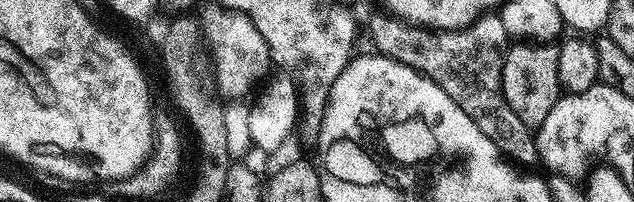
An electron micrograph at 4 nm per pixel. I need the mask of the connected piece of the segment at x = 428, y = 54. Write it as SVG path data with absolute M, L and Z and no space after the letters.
M393 16L385 17L376 19L370 26L370 38L374 41L373 49L377 53L387 54L394 60L408 64L408 68L425 74L437 86L444 88L444 92L448 92L448 96L452 96L452 100L456 100L456 104L460 104L460 108L464 108L464 112L472 116L476 128L480 128L480 132L484 132L484 136L488 136L488 140L492 140L498 151L511 162L522 168L530 168L533 167L530 166L533 162L539 161L538 144L531 127L526 126L524 120L520 120L520 116L516 116L516 112L508 108L508 100L504 100L502 73L508 49L508 35L504 32L501 17L480 17L464 30L432 30L425 26L407 24Z

